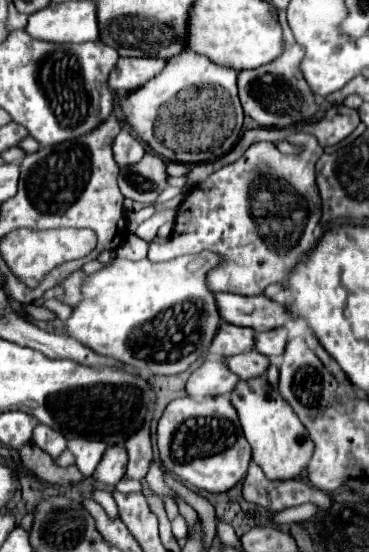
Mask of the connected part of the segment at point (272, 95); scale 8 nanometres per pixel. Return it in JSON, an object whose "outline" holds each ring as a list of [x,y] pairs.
{"outline":[[[284,32],[284,52],[276,60],[272,60],[272,64],[238,72],[238,92],[240,92],[240,102],[244,106],[244,112],[260,126],[284,128],[302,120],[312,120],[316,116],[318,110],[316,98],[312,96],[308,84],[304,82],[298,70],[302,56],[304,56],[304,48],[298,46]]]}

